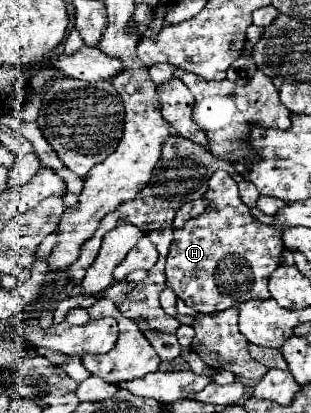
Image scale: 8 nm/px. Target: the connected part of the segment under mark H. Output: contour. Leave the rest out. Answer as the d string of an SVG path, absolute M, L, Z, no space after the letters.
M218 171L210 177L204 199L208 203L206 211L186 221L182 229L174 229L174 241L166 257L166 283L188 307L200 313L216 313L228 307L236 307L238 303L248 299L270 299L268 277L280 265L280 255L284 251L282 231L260 223L250 213L250 209L242 203L238 195L234 179L226 171Z

